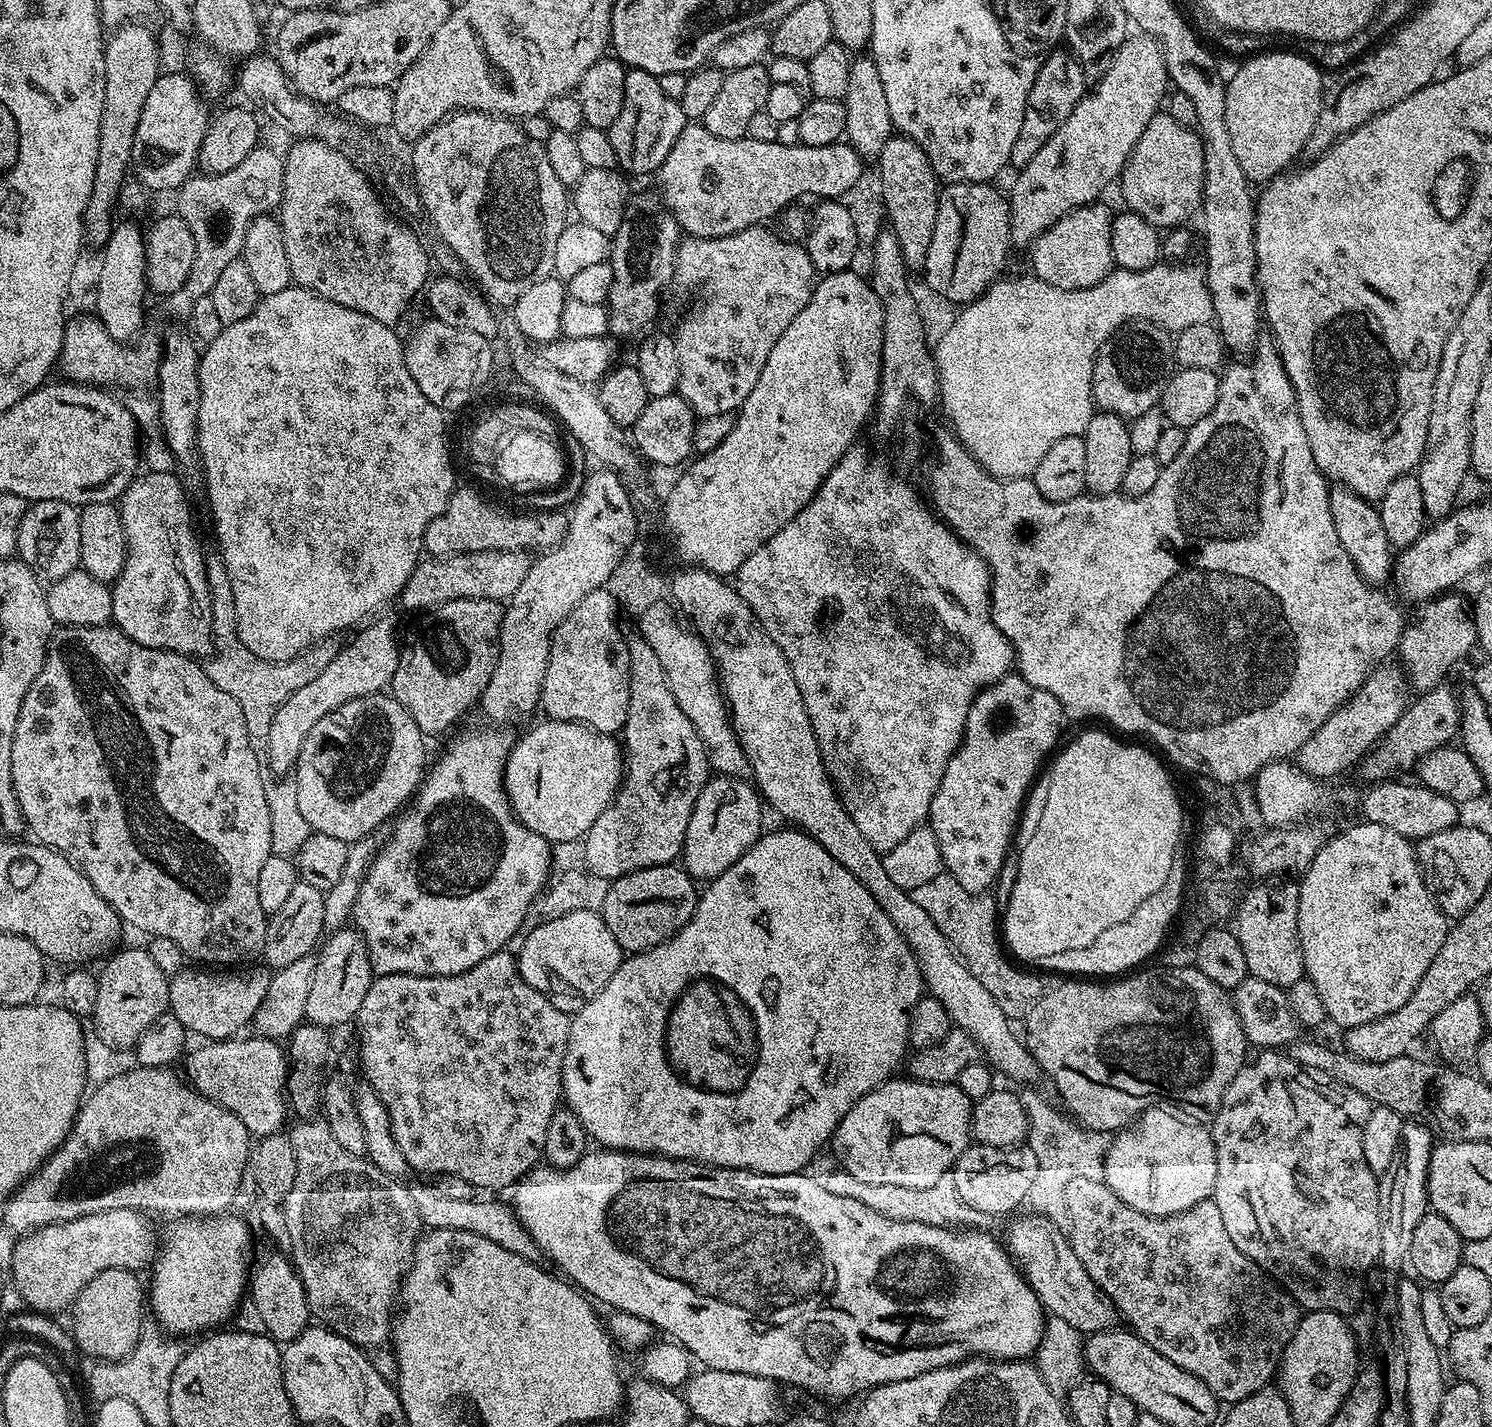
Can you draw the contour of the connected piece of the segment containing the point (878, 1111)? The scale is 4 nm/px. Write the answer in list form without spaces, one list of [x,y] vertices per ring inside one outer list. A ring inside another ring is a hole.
[[[889,1078],[884,1083],[866,1094],[852,1107],[846,1114],[846,1118],[842,1118],[842,1122],[836,1127],[830,1141],[830,1149],[836,1155],[835,1163],[839,1167],[845,1168],[850,1174],[854,1174],[854,1178],[859,1178],[861,1182],[883,1182],[889,1186],[914,1186],[915,1188],[925,1188],[926,1186],[934,1186],[934,1182],[938,1182],[938,1178],[942,1178],[942,1174],[951,1172],[952,1165],[956,1159],[970,1147],[970,1137],[972,1134],[972,1105],[973,1100],[955,1084],[928,1084],[925,1080],[914,1080],[911,1078],[903,1078],[904,1080],[896,1080],[897,1078]]]

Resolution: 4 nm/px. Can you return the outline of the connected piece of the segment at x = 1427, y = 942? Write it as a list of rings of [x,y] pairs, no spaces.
[[[1359,822],[1353,828],[1340,832],[1332,841],[1321,843],[1320,851],[1312,859],[1312,864],[1307,872],[1303,873],[1298,887],[1300,897],[1298,898],[1298,938],[1302,946],[1302,958],[1304,959],[1304,975],[1318,989],[1322,997],[1322,1006],[1326,1006],[1326,1014],[1331,1023],[1340,1024],[1341,1029],[1353,1028],[1362,1022],[1376,1020],[1380,1016],[1390,1014],[1398,1010],[1398,1006],[1406,1003],[1406,998],[1414,994],[1414,986],[1422,982],[1422,974],[1434,962],[1434,954],[1442,950],[1442,942],[1446,938],[1450,927],[1449,917],[1437,906],[1436,899],[1431,890],[1426,886],[1424,875],[1420,873],[1420,863],[1416,860],[1416,850],[1413,841],[1402,838],[1402,834],[1394,834],[1394,830],[1386,830],[1386,826],[1378,826],[1367,822]]]

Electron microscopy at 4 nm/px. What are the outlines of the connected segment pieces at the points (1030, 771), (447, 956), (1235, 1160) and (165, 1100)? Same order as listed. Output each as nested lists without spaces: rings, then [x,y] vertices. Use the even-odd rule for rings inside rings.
[[[1019,674],[1004,676],[997,684],[991,684],[990,687],[984,688],[974,698],[974,702],[966,714],[964,737],[958,746],[958,750],[952,755],[950,762],[946,766],[946,774],[934,794],[934,802],[930,802],[927,819],[927,823],[930,825],[933,834],[937,836],[938,849],[941,851],[941,858],[944,863],[944,872],[947,873],[947,875],[953,876],[958,882],[958,886],[962,886],[962,890],[984,894],[991,889],[988,887],[999,878],[1000,871],[1004,868],[1004,859],[1008,856],[1008,847],[1010,847],[1011,844],[1013,847],[1014,837],[1018,832],[1018,825],[1022,815],[1022,809],[1026,803],[1026,797],[1034,781],[1037,779],[1042,765],[1049,759],[1053,749],[1057,747],[1056,739],[1060,736],[1060,727],[1062,727],[1063,724],[1066,724],[1066,717],[1062,706],[1058,702],[1058,698],[1054,698],[1054,694],[1046,694],[1046,690],[1038,690],[1038,686],[1030,686],[1030,682],[1026,682]]]
[[[483,726],[484,728],[472,728],[464,732],[440,757],[436,765],[431,765],[428,775],[424,778],[414,799],[403,809],[402,815],[395,821],[396,829],[388,841],[379,845],[376,857],[372,859],[372,865],[364,876],[362,886],[358,890],[358,898],[352,907],[351,923],[357,932],[363,936],[368,953],[370,954],[370,966],[376,976],[386,974],[410,974],[411,976],[453,976],[462,974],[478,962],[490,958],[490,954],[507,949],[512,935],[524,924],[528,911],[533,911],[538,897],[545,891],[549,883],[548,871],[552,868],[552,852],[550,842],[542,838],[542,834],[534,834],[521,820],[512,813],[512,806],[508,801],[508,795],[504,792],[504,767],[508,762],[508,755],[512,753],[514,736],[511,731],[500,726]]]
[[[1264,1050],[1257,1056],[1260,1057],[1256,1061],[1253,1059],[1238,1070],[1234,1082],[1230,1082],[1222,1098],[1222,1106],[1218,1106],[1218,1114],[1210,1125],[1218,1158],[1218,1174],[1214,1178],[1211,1199],[1216,1201],[1218,1211],[1222,1214],[1222,1223],[1225,1224],[1234,1246],[1238,1246],[1238,1250],[1242,1250],[1246,1258],[1250,1258],[1262,1271],[1267,1272],[1301,1309],[1308,1312],[1355,1313],[1361,1307],[1360,1295],[1365,1295],[1366,1292],[1365,1280],[1369,1272],[1377,1267],[1381,1251],[1380,1182],[1377,1173],[1372,1172],[1370,1166],[1366,1166],[1366,1154],[1362,1154],[1362,1130],[1366,1130],[1366,1118],[1370,1118],[1373,1104],[1362,1098],[1358,1090],[1321,1082],[1312,1073],[1298,1067],[1283,1051]]]
[[[132,1066],[129,1072],[120,1072],[117,1076],[112,1076],[109,1080],[104,1080],[96,1089],[89,1091],[85,1095],[79,1110],[76,1111],[76,1121],[72,1123],[72,1129],[66,1139],[64,1139],[59,1150],[52,1153],[44,1165],[38,1169],[30,1179],[24,1181],[15,1192],[9,1196],[7,1202],[2,1206],[4,1212],[4,1224],[10,1231],[16,1232],[17,1237],[28,1235],[36,1228],[50,1226],[51,1224],[65,1224],[74,1218],[82,1218],[90,1214],[98,1214],[106,1210],[122,1210],[123,1208],[134,1208],[143,1210],[145,1213],[170,1212],[174,1218],[185,1216],[198,1216],[207,1218],[217,1214],[224,1214],[236,1200],[236,1195],[240,1192],[240,1183],[250,1168],[250,1135],[241,1119],[236,1118],[230,1110],[224,1109],[208,1097],[204,1097],[197,1092],[191,1084],[187,1083],[185,1077],[179,1071],[167,1068],[142,1068]]]

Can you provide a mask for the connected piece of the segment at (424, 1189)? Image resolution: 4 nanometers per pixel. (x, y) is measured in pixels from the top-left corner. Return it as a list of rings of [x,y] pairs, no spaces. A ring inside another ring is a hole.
[[[429,1183],[407,1185],[410,1198],[414,1200],[414,1206],[418,1209],[421,1225],[431,1230],[466,1230],[466,1234],[482,1234],[482,1238],[490,1238],[497,1246],[518,1254],[527,1260],[539,1261],[542,1253],[534,1238],[520,1224],[516,1217],[515,1207],[511,1203],[503,1204],[500,1200],[481,1200],[475,1198],[472,1201],[462,1202],[459,1199],[448,1199],[447,1196],[438,1194],[436,1188]]]

